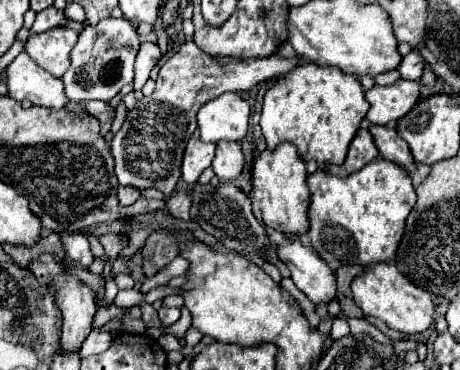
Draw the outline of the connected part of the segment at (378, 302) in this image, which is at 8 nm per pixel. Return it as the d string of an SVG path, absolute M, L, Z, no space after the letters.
M379 262L369 268L365 268L359 276L351 282L351 292L355 304L363 310L363 314L383 320L389 328L399 330L403 334L419 334L427 330L433 324L435 304L433 296L425 290L419 290L415 284L411 284L393 262Z

